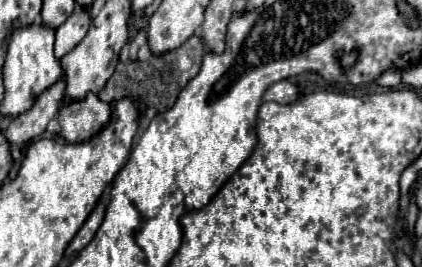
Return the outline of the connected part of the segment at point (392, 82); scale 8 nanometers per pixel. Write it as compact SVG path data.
M388 68L388 70L384 70L374 82L376 82L378 86L388 86L388 88L398 86L398 84L400 84L400 70L398 70L398 68Z

